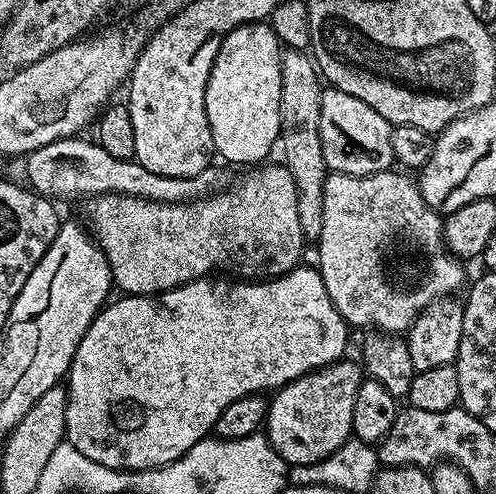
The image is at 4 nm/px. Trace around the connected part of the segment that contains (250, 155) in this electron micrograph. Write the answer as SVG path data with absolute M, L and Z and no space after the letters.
M266 21L246 22L225 36L217 60L209 72L205 88L205 116L211 129L211 144L216 155L242 168L262 163L276 149L281 128L281 43Z

